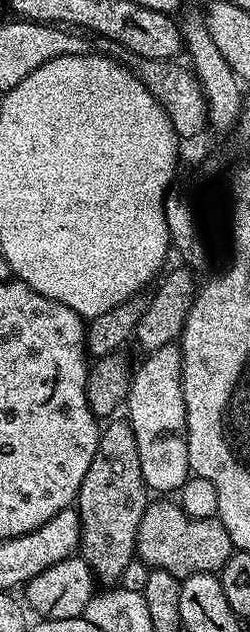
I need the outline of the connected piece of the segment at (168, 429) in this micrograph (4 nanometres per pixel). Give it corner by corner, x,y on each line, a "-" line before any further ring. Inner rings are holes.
176,344
164,345
144,358
146,361
136,366
133,381
129,385
127,398
127,420
135,431
135,443
139,443
139,467
143,467
143,479
150,490
169,495
180,490
183,482
191,476
189,452
187,451
187,411
183,399
181,382
181,351

